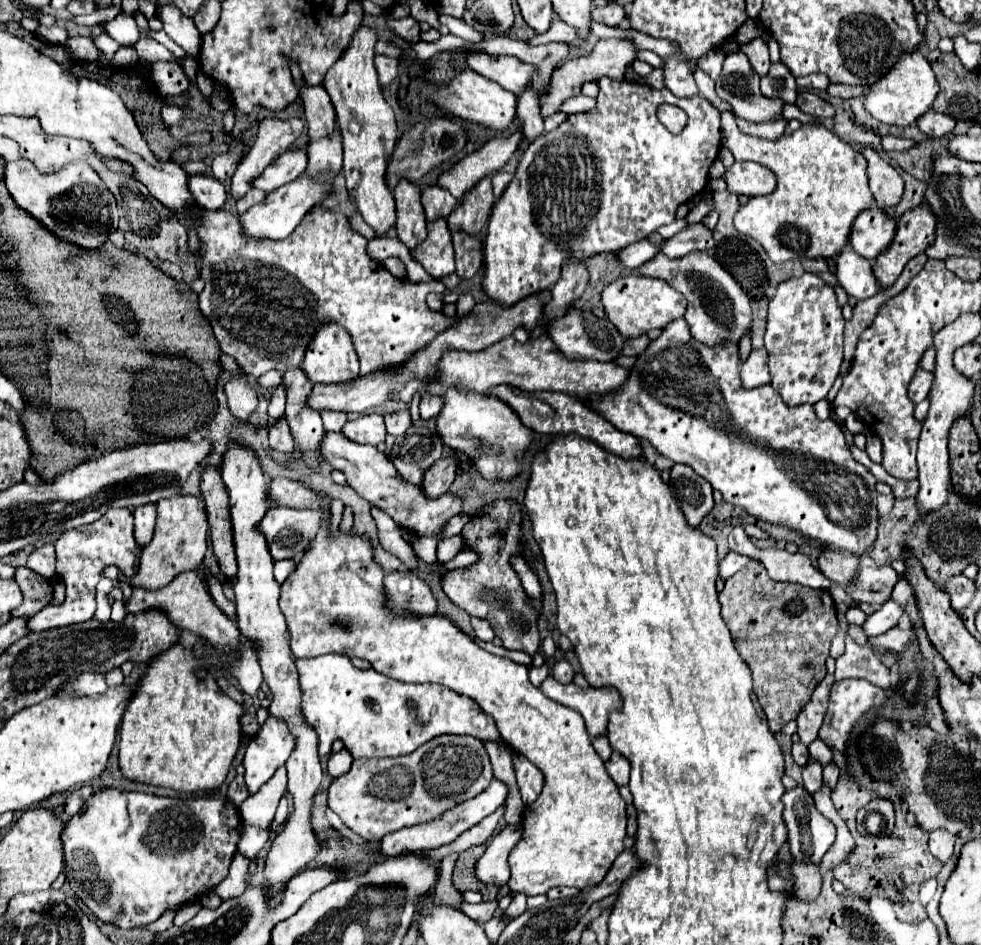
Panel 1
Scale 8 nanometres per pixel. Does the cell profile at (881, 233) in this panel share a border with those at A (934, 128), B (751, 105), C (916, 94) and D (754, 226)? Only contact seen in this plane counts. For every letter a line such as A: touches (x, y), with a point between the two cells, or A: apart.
A: apart
B: apart
C: apart
D: touches (853, 224)

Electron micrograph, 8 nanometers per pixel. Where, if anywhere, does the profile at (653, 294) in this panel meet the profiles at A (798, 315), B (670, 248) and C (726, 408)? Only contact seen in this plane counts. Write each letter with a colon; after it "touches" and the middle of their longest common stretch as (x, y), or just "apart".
A: apart
B: apart
C: touches (672, 321)

